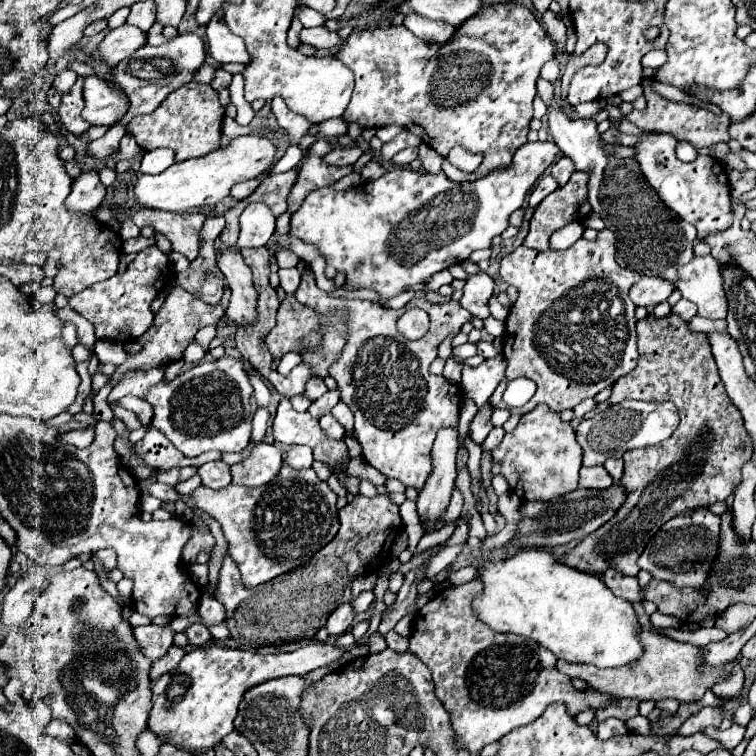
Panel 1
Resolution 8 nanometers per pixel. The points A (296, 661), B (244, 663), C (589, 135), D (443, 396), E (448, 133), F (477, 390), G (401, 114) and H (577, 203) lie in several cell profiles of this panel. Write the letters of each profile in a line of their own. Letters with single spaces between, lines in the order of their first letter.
A B
C
D
E G
F
H

